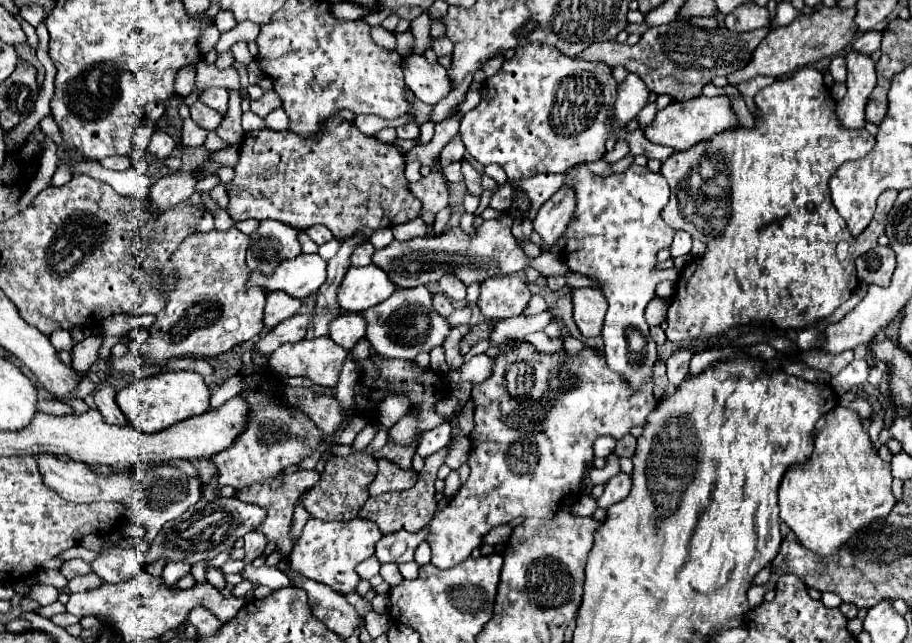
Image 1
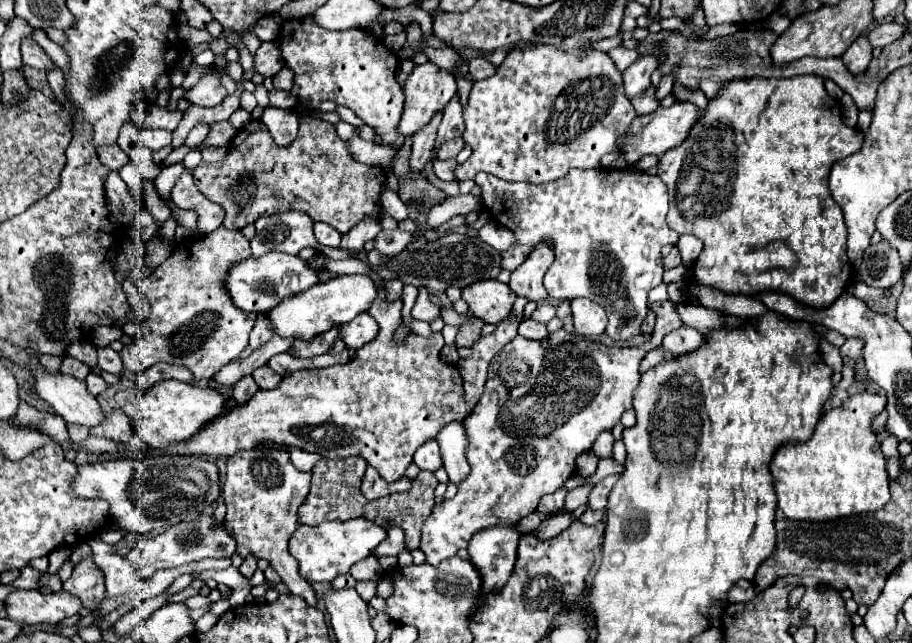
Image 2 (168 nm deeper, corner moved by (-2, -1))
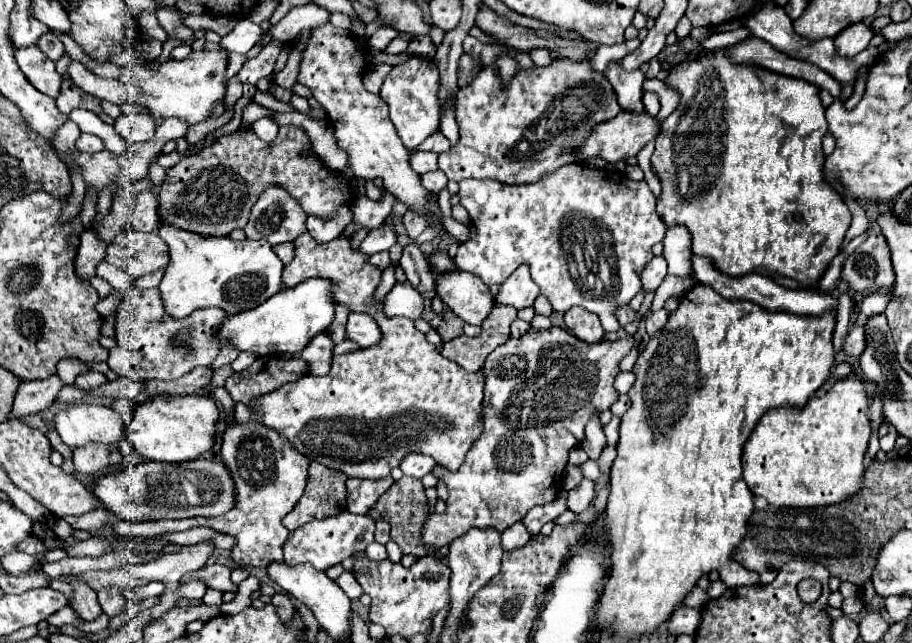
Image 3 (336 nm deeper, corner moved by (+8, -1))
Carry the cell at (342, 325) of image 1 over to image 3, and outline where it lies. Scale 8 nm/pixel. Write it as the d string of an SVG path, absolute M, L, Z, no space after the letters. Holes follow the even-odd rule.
M350 314L346 324L346 338L366 348L380 340L380 330L374 318L370 318L368 314Z

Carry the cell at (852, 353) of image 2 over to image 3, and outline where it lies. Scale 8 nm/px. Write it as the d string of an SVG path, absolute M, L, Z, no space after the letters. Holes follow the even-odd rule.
M854 326L854 328L848 332L846 340L844 340L844 352L846 352L850 358L858 360L858 356L860 356L862 350L864 350L864 344L866 344L866 340L864 340L864 330L862 330L862 326Z

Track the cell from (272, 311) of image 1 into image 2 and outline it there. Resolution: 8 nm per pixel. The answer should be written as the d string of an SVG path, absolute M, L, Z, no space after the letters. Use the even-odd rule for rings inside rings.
M260 314L258 316L258 320L256 320L256 326L252 328L252 332L250 332L250 348L252 350L256 350L256 348L260 348L264 342L268 342L270 338L272 338L272 326L270 326L270 322L268 322L268 318L266 318L266 314Z

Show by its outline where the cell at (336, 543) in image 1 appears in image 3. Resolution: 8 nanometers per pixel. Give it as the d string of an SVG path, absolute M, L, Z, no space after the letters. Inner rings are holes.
M342 512L324 520L314 520L298 530L290 532L284 544L284 562L288 566L312 564L316 570L328 570L330 566L342 564L356 552L364 552L368 544L374 542L374 520L370 516L358 516L350 512Z

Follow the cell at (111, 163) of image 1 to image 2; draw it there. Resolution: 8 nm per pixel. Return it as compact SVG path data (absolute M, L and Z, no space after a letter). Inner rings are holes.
M118 144L100 146L98 158L100 158L100 162L102 162L104 166L108 166L110 170L120 170L124 164L128 164L128 156L118 148Z

